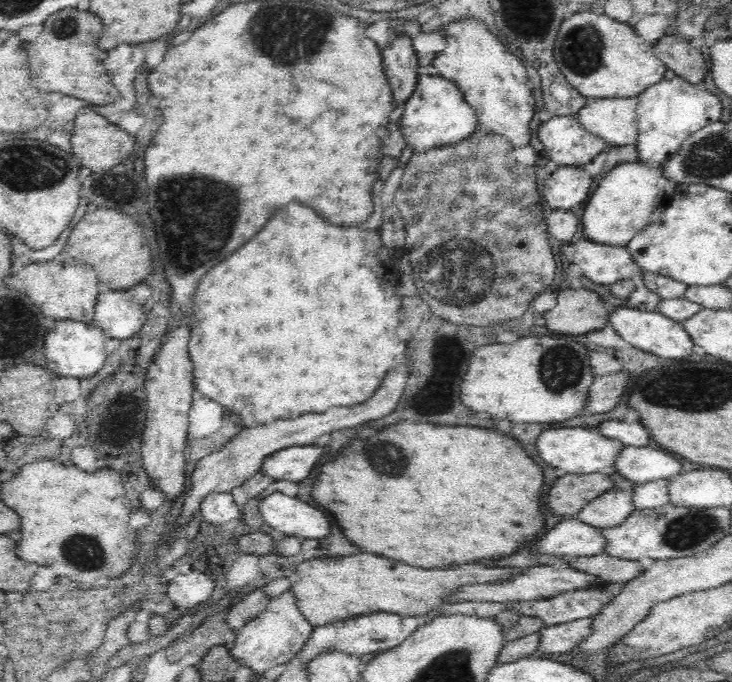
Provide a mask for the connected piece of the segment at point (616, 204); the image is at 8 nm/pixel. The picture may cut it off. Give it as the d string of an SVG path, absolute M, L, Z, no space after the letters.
M642 162L616 166L596 179L590 198L584 202L580 234L598 245L625 248L646 223L656 220L670 206L676 190L676 183L662 176L658 166Z

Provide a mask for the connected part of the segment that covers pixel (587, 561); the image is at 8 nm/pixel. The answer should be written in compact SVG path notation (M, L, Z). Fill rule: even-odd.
M602 552L592 556L562 555L571 569L599 578L605 583L625 583L644 572L646 563L641 560L616 558Z

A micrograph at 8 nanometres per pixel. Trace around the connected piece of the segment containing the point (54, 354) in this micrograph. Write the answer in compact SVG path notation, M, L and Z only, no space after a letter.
M56 320L46 334L44 352L48 366L54 373L65 377L82 378L96 374L107 361L107 356L114 351L121 351L122 339L110 338L96 324L74 320Z

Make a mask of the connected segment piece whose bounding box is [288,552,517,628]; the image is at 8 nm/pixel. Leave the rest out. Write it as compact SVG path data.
M362 552L362 554L356 554L356 556L334 556L334 558L326 558L326 560L322 560L322 558L318 557L301 560L297 564L294 574L290 577L291 583L288 591L293 594L295 605L300 611L300 614L313 626L313 628L318 628L320 626L334 624L334 622L340 622L340 620L348 620L348 618L352 618L352 616L370 614L372 612L391 612L408 616L434 614L436 608L446 606L447 600L445 600L445 596L448 593L451 593L450 590L454 590L457 586L499 581L500 579L507 579L516 573L517 569L508 568L507 566L505 568L500 568L496 566L484 566L484 564L454 564L454 566L442 566L442 568L438 568L438 566L434 566L434 568L416 568L416 566L406 566L406 564L402 564L402 562L396 564L396 562L388 560L388 558L382 558L382 556L376 556L376 554L370 554L370 552Z

